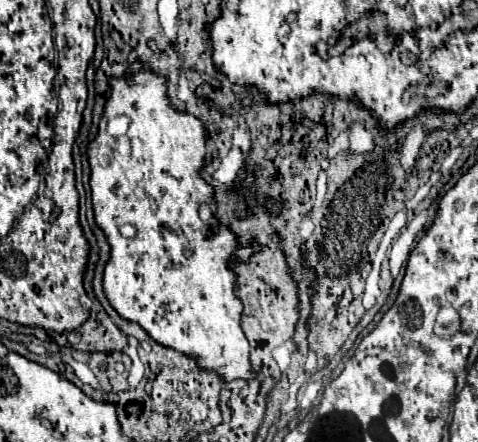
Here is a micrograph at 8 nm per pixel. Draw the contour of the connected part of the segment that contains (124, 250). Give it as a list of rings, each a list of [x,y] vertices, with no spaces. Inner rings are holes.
[[[142,64],[130,66],[128,78],[112,78],[110,86],[112,96],[106,102],[98,138],[88,148],[94,216],[112,246],[110,260],[104,268],[106,298],[122,318],[140,324],[156,342],[196,358],[202,368],[216,370],[224,376],[224,380],[252,378],[248,342],[240,328],[242,302],[234,296],[234,274],[228,268],[228,262],[232,254],[248,260],[258,246],[240,248],[236,244],[236,236],[218,226],[214,218],[210,222],[202,222],[198,218],[198,206],[212,200],[212,188],[198,176],[198,172],[206,150],[212,150],[214,144],[204,136],[204,126],[198,118],[170,108],[166,98],[166,80],[154,72],[144,72]],[[116,116],[130,118],[130,126],[124,136],[110,136],[106,132],[108,120]],[[124,224],[132,224],[136,228],[132,238],[124,238],[120,234],[120,226]]]

